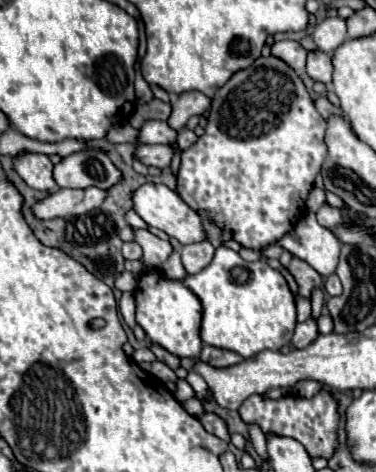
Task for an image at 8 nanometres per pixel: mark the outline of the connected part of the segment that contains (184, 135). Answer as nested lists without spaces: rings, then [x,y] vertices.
[[[184,127],[184,129],[180,129],[180,131],[178,131],[178,137],[176,137],[176,141],[178,141],[180,149],[188,149],[188,147],[190,147],[190,145],[196,141],[196,133],[194,133],[192,129]]]

